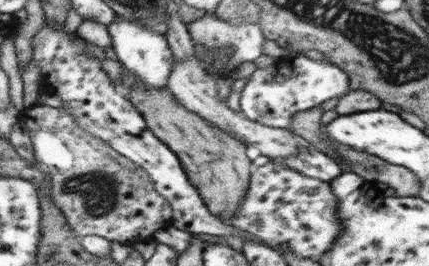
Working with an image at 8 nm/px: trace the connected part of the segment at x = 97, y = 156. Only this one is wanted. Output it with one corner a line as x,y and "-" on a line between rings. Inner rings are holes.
43,104
33,105
20,112
19,122
23,122
29,130
35,159
46,167
50,175
51,199
65,215
69,227
76,236
99,235
112,242
133,245
135,242
152,239
155,231
167,227
171,222
171,205
158,191
155,191
154,183
147,171
131,159
121,155
115,148
111,148
101,138
81,128
67,110

